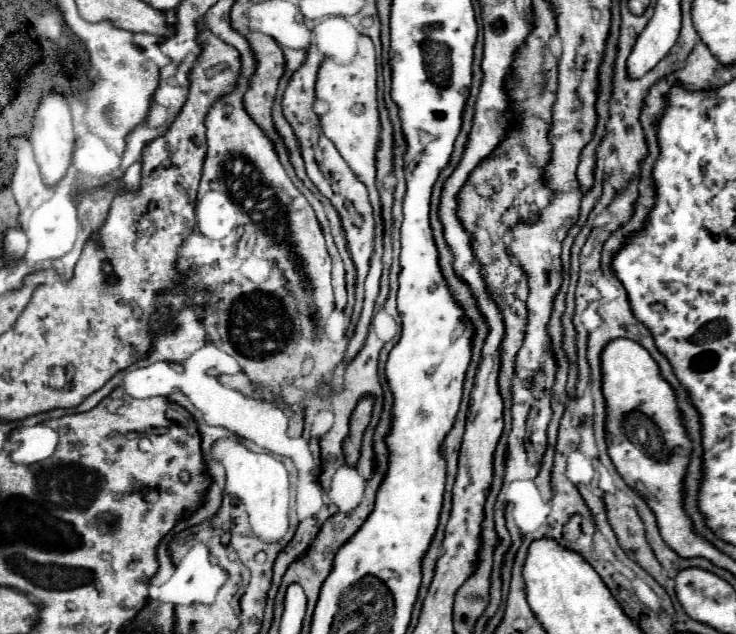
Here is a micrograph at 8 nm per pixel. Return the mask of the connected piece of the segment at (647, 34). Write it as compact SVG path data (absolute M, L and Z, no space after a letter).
M654 7L654 17L640 33L628 57L630 77L642 77L658 65L676 43L681 27L680 7Z

